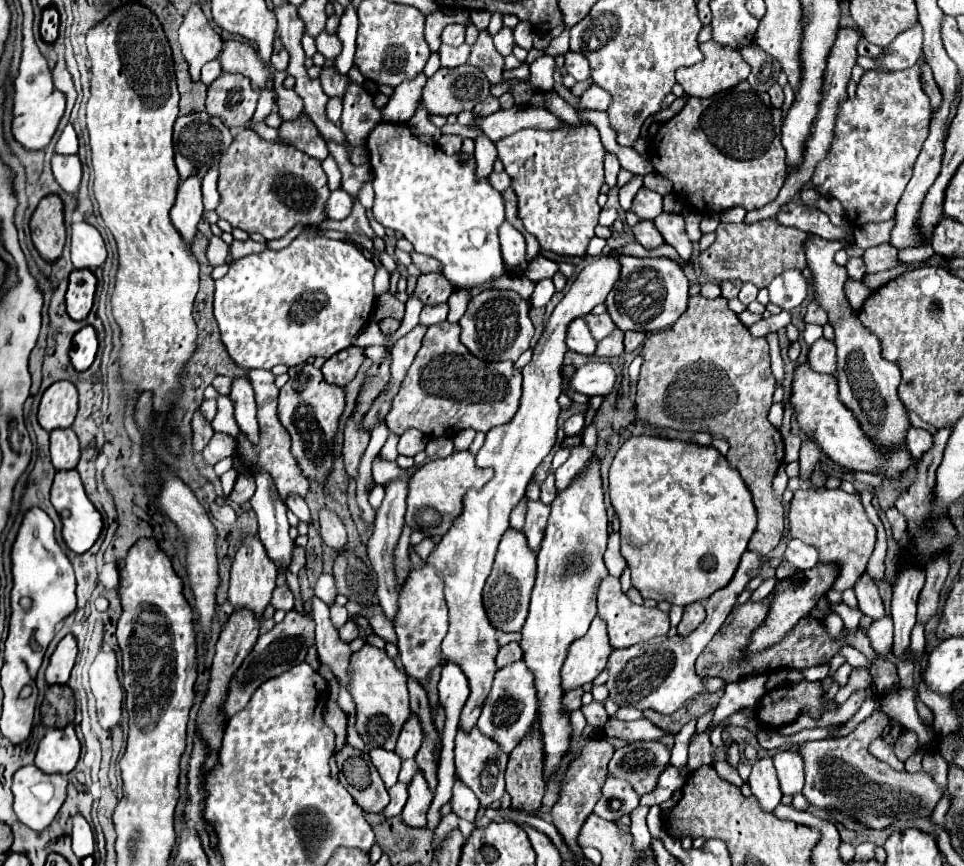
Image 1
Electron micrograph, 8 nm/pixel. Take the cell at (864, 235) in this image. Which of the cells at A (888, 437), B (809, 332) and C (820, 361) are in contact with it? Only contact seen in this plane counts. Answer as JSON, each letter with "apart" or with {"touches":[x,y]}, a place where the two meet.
{"A":{"touches":[853,236]},"B":"apart","C":"apart"}

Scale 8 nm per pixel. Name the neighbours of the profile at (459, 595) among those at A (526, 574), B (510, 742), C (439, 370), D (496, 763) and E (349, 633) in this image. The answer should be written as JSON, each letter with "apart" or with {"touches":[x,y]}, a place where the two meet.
{"A":{"touches":[486,581]},"B":{"touches":[483,704]},"C":{"touches":[517,408]},"D":{"touches":[466,732]},"E":"apart"}

